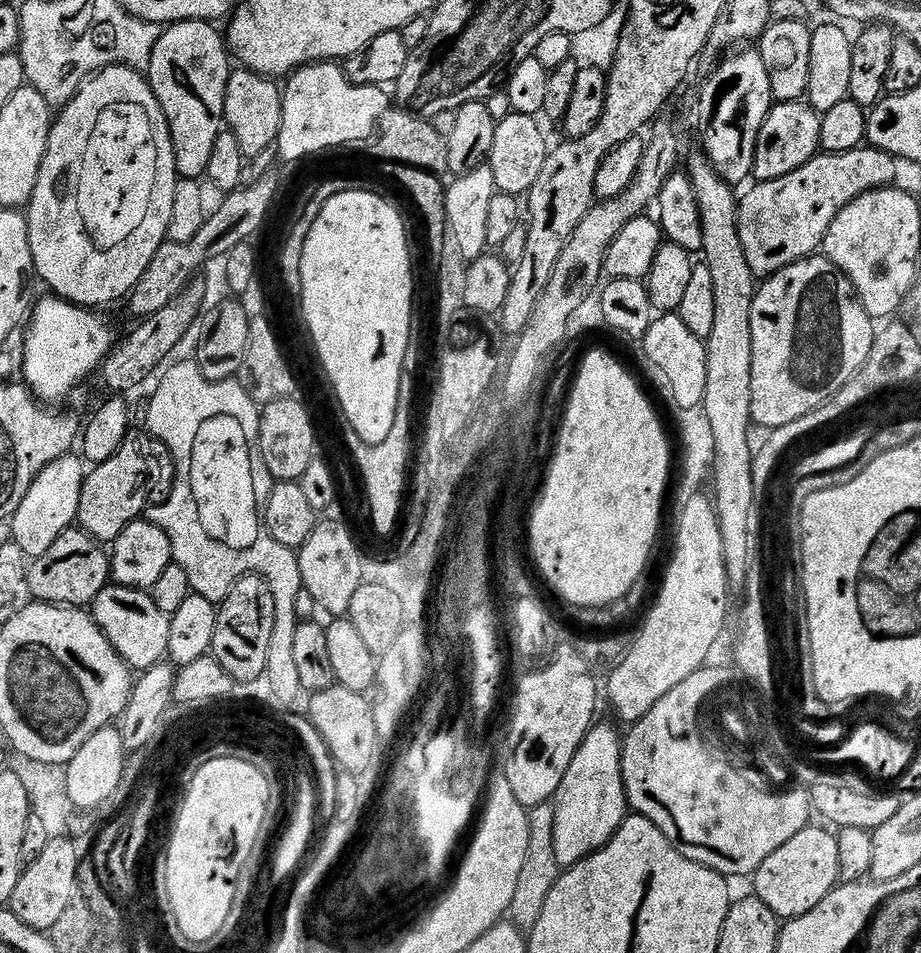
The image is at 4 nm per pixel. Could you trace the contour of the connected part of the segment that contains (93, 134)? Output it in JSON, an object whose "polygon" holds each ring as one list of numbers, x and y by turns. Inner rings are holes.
{"polygon":[[115,64,89,76,76,96,53,119,50,138,46,142,46,154,42,158,42,170,38,170,38,182,34,186,34,194,26,205,28,218,28,233,30,234,30,254,36,267,36,276,49,284,51,291,59,299,69,300,71,304,79,304,82,308,93,310,103,309,103,304,112,304,115,300,123,301,129,292,138,286,138,278,142,278,142,270,150,266,158,246,168,239,168,227,174,205,174,190,178,177,176,175,176,159,174,146,170,138,170,130,166,122,166,114,162,114,162,106,158,106,158,98,148,85,145,73,125,64]]}

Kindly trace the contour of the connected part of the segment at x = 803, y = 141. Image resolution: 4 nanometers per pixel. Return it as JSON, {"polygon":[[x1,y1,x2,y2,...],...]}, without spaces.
{"polygon":[[804,102,773,103,766,122,762,122,762,130,758,130,752,176,757,181,786,178,786,174,813,160,820,152,820,117,821,113]]}

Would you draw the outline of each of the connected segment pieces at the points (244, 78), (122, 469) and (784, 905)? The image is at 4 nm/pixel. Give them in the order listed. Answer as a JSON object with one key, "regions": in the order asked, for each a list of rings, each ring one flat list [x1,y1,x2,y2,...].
{"regions":[[[237,67,230,74,226,86,226,106,224,122,227,131,232,132,241,146,245,158,260,156,267,148,275,145,282,126,282,102,284,94,281,85,275,79,260,76,249,68]],[[144,430,129,431,114,456,95,465,86,476,80,494,77,525,100,544,111,544,132,520,139,519,147,509,146,502,154,478,162,472,162,462,156,457,153,437]],[[809,826,804,828,790,842,778,846,762,866,754,873,756,888,754,895,781,921,787,922,798,918,802,914,810,914,822,898,826,898,841,883,840,871,838,870,838,842,835,835,827,827,815,828]]]}

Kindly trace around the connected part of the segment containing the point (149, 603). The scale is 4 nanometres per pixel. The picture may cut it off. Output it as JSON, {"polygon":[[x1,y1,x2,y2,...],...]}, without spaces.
{"polygon":[[109,584,92,602,90,614,114,646,115,652,133,671,148,671,165,659,169,648,171,617,156,607,151,593]]}

